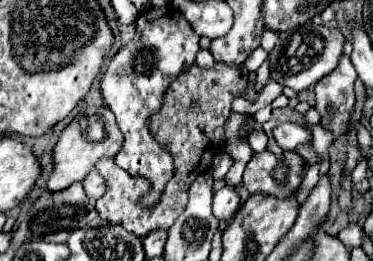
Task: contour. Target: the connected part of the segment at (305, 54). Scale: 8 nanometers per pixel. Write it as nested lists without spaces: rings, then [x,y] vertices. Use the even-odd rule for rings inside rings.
[[[306,22],[298,28],[280,32],[276,46],[268,52],[270,80],[288,86],[294,92],[302,92],[338,66],[338,60],[342,56],[342,46],[344,46],[342,32],[336,28],[328,28],[324,24]]]

